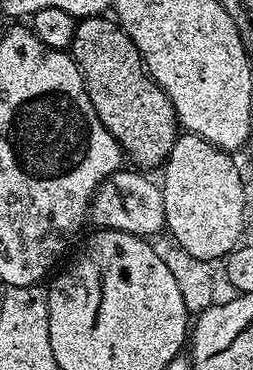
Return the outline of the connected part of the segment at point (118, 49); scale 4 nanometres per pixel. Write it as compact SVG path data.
M110 16L84 17L76 24L69 52L83 73L97 119L101 119L109 135L117 139L124 158L136 170L158 170L166 162L181 126L169 95L165 95L163 88L151 78L126 31Z

